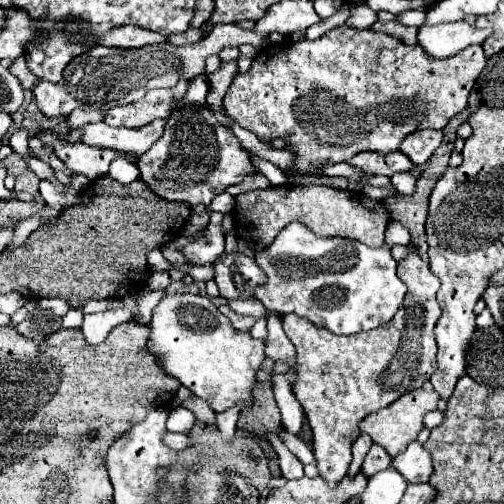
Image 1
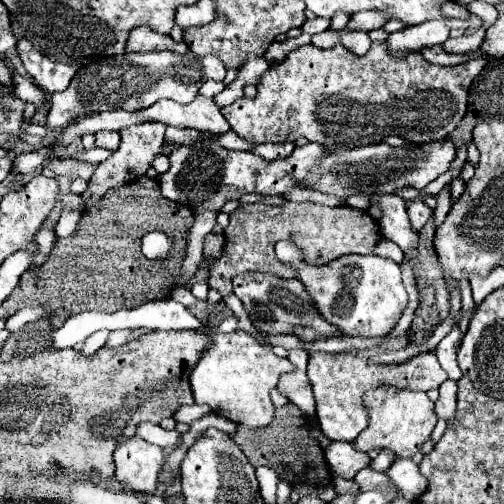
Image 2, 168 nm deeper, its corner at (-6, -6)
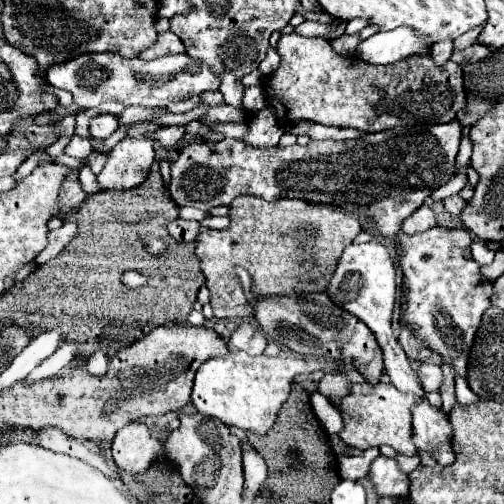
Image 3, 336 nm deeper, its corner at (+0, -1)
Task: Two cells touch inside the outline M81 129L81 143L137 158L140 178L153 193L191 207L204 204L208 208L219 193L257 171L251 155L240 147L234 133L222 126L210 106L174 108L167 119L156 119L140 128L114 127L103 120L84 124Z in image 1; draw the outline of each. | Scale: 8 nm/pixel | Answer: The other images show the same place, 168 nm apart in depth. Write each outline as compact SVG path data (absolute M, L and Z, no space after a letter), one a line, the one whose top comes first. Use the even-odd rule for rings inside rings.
M188 105L174 108L169 117L165 119L163 135L152 144L152 147L142 153L135 162L140 178L163 200L186 203L189 206L204 204L207 208L219 193L225 192L230 185L236 185L249 175L256 172L252 157L244 151L238 142L238 138L231 133L229 128L215 117L210 106Z
M156 119L140 128L114 127L103 121L84 124L81 143L98 149L111 149L138 158L163 135L165 119Z

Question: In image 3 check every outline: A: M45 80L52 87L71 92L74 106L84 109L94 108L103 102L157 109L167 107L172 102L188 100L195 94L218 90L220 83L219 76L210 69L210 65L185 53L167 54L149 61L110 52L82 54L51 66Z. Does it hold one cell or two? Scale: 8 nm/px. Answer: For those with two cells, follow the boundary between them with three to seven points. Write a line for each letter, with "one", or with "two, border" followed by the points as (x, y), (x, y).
A: one

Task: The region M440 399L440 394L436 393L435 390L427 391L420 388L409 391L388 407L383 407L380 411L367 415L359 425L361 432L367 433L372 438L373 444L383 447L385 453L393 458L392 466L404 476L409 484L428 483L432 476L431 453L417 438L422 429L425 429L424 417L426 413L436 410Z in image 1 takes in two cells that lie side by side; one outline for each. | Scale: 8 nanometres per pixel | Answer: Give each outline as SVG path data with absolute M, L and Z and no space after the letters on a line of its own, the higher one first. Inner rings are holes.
M420 388L409 391L388 407L383 407L380 411L367 415L359 425L360 430L372 438L373 444L383 447L385 453L391 458L397 457L399 453L408 448L410 443L417 440L418 434L422 429L425 429L424 417L426 413L436 410L440 399L440 394L436 393L435 390L427 391Z
M414 440L406 450L393 457L392 466L409 484L428 483L433 472L431 453L419 440Z

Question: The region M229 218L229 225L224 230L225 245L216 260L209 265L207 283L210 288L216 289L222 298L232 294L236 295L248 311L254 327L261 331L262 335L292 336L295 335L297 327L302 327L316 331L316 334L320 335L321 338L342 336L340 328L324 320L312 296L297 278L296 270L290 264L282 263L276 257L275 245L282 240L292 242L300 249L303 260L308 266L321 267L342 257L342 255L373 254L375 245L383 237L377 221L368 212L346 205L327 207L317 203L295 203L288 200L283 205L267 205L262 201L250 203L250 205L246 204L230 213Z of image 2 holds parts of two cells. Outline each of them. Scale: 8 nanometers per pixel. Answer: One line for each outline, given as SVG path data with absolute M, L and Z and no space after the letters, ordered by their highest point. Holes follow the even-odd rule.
M288 200L283 205L267 205L258 201L238 207L229 218L229 225L224 230L225 245L216 260L210 263L207 280L210 288L216 289L222 298L233 294L233 279L239 273L268 273L285 280L297 278L296 270L276 257L275 245L279 241L294 243L308 266L321 267L342 255L373 254L375 245L383 237L379 224L368 212L346 205L327 207Z
M239 273L233 279L233 295L244 304L254 327L261 331L262 335L292 336L295 335L297 327L302 327L316 331L321 338L342 336L340 328L324 320L312 296L298 278L285 280L268 273Z

